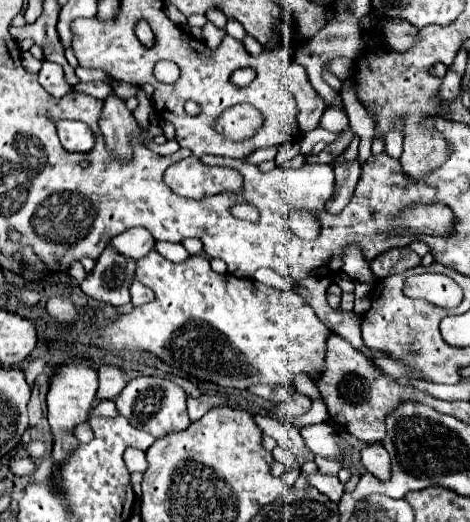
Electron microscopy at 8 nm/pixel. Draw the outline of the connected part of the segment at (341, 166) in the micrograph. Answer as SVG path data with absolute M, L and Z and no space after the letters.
M359 159L335 163L335 183L337 183L337 187L335 187L333 199L329 201L329 205L325 205L325 209L341 211L349 203L359 179L361 179L361 163L359 163Z

